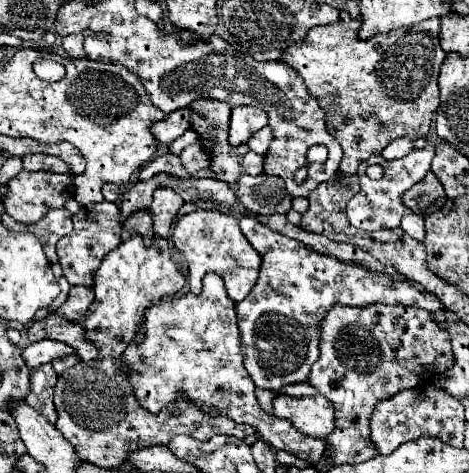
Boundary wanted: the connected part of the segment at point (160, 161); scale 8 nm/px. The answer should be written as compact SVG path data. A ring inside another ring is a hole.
M161 155L157 159L153 159L151 163L147 163L135 179L149 179L157 173L169 173L169 175L177 175L177 177L213 177L213 171L209 169L203 169L203 171L195 171L195 173L187 173L187 169L183 167L181 163L181 157L179 155Z

